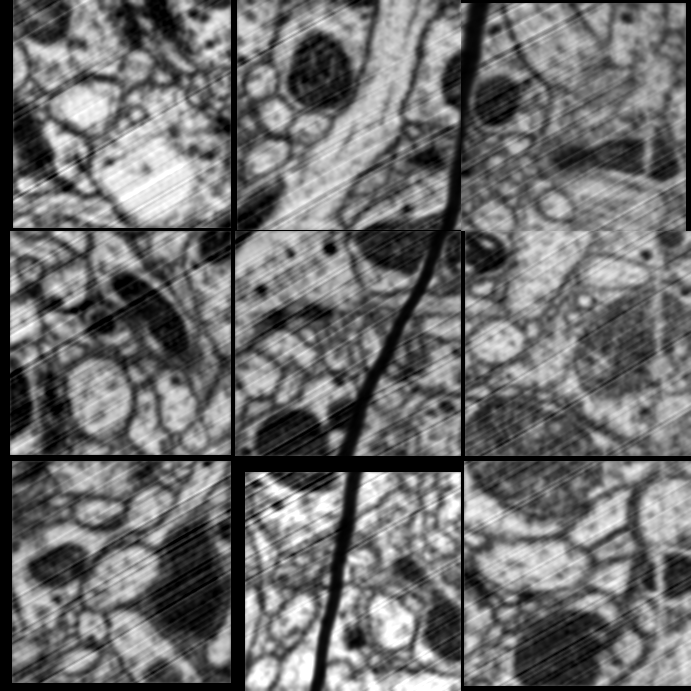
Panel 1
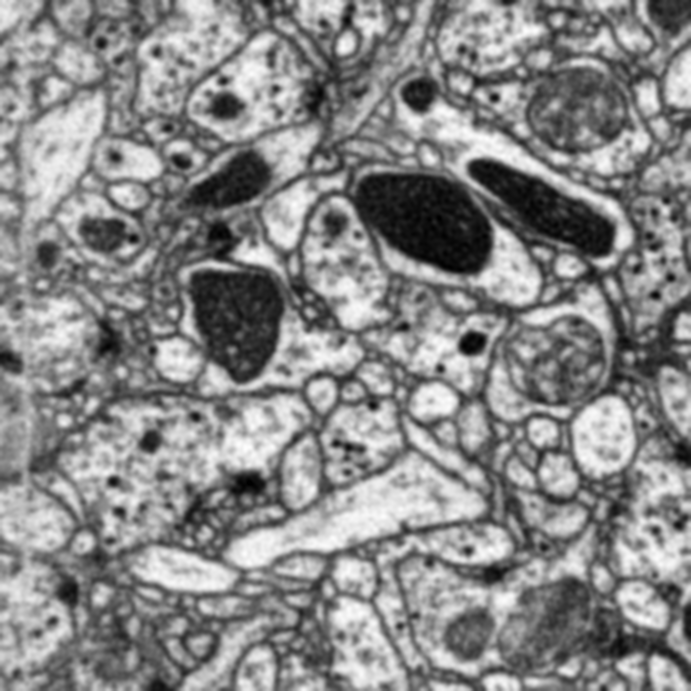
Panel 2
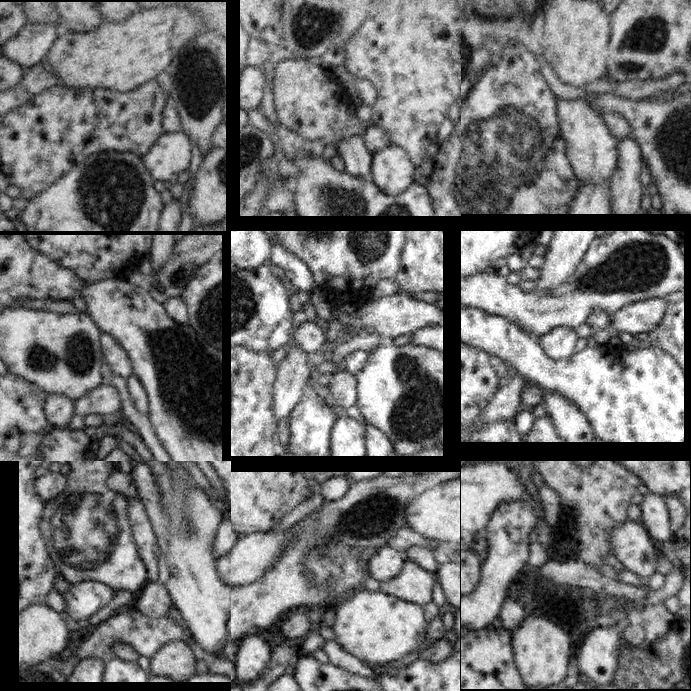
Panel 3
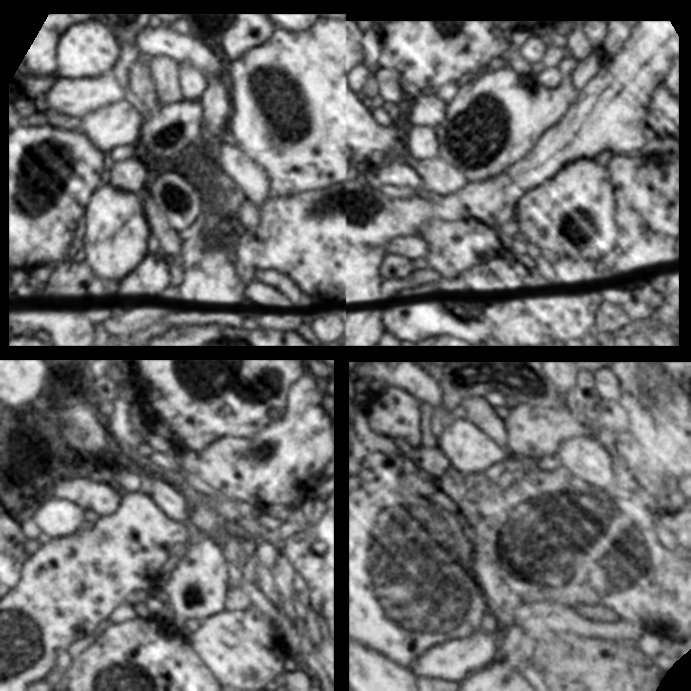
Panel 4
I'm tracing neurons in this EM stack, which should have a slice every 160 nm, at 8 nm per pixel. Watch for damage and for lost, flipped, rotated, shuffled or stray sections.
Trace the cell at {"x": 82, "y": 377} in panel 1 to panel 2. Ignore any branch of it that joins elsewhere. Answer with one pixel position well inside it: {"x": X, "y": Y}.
{"x": 604, "y": 435}

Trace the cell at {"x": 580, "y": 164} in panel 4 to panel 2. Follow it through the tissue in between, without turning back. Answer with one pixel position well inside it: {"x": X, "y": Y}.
{"x": 270, "y": 85}

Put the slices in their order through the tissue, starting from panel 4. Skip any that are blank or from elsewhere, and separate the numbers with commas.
4, 1, 3, 2

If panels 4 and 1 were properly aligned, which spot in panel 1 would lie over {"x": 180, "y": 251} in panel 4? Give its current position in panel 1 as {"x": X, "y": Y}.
{"x": 152, "y": 356}

